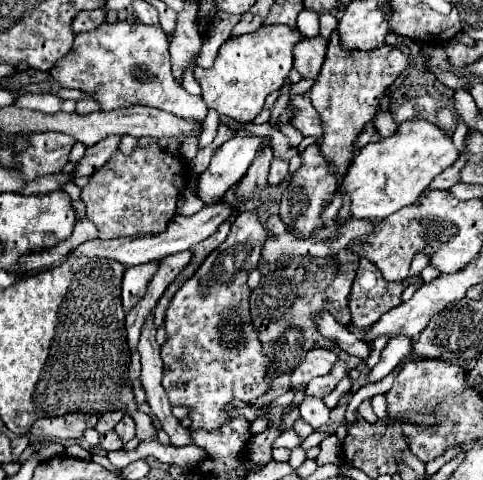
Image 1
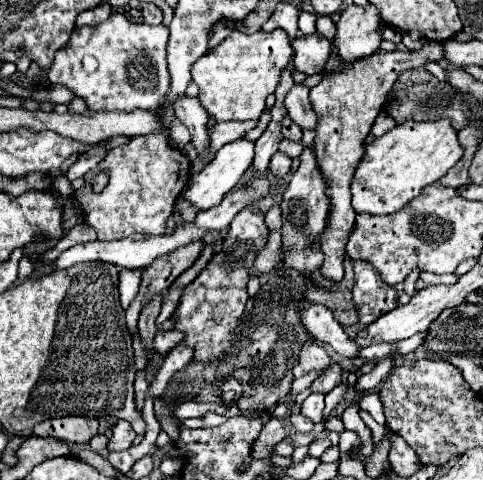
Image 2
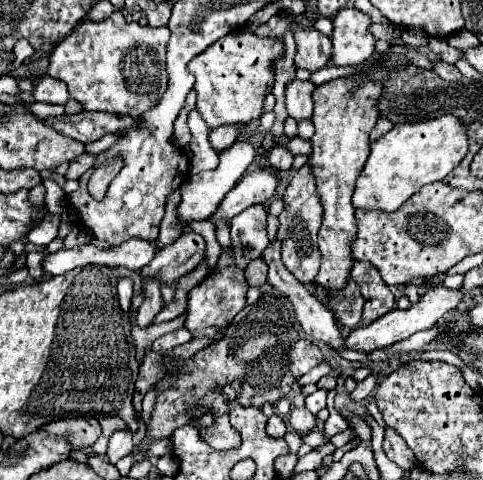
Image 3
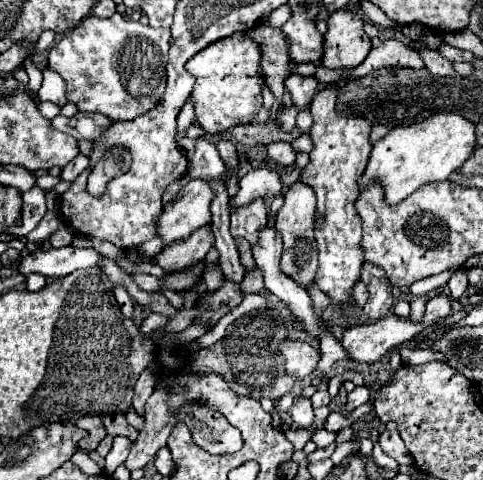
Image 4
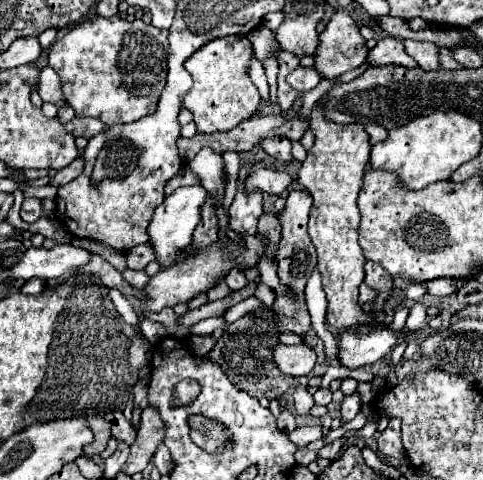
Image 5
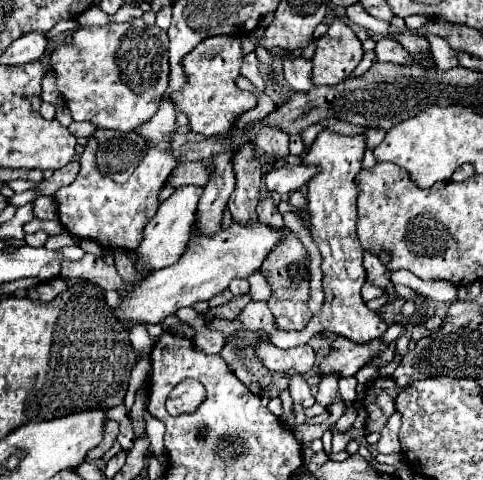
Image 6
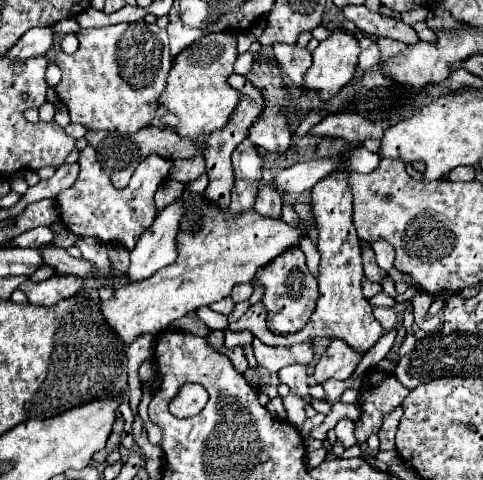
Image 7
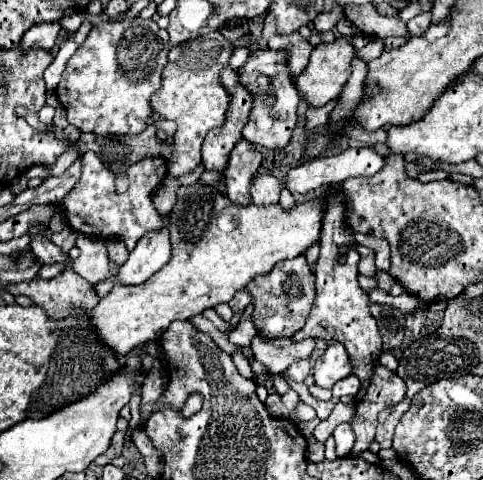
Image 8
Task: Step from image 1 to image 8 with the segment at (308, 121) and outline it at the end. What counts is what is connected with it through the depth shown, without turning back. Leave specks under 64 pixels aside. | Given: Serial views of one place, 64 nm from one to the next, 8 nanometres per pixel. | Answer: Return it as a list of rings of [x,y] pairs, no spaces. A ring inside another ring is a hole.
[[[294,32],[292,36],[272,36],[268,40],[268,48],[272,50],[286,48],[288,50],[288,68],[292,76],[298,76],[304,70],[304,66],[308,64],[310,52],[312,52],[312,44],[304,40],[298,32]]]

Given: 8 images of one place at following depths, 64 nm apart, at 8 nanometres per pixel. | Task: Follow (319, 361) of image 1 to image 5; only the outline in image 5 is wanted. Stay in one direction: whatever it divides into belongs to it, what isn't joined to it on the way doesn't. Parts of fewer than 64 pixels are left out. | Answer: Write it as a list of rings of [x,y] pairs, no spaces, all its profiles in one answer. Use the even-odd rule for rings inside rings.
[[[276,344],[272,348],[272,360],[280,368],[280,372],[292,378],[300,378],[300,376],[306,376],[314,368],[316,352],[306,344],[298,344],[298,346]]]

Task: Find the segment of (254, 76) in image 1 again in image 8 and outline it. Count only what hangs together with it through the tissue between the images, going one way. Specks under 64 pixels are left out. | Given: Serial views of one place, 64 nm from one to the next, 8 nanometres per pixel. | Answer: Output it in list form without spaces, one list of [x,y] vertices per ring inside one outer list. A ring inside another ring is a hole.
[[[208,32],[186,40],[168,52],[168,64],[162,72],[162,88],[152,96],[152,114],[178,124],[178,132],[174,134],[174,156],[168,162],[168,176],[172,178],[192,172],[202,162],[198,156],[206,132],[224,124],[230,96],[220,84],[218,74],[228,66],[232,48],[234,46],[220,32]]]

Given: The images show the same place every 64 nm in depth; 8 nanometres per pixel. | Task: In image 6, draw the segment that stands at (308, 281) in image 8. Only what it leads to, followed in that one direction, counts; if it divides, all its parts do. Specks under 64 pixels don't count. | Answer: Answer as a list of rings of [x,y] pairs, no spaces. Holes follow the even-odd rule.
[[[286,228],[284,240],[270,252],[270,256],[260,266],[260,272],[266,276],[272,296],[268,300],[270,312],[274,316],[274,324],[280,330],[302,330],[306,328],[312,312],[308,308],[310,300],[310,274],[308,274],[308,252],[294,232]]]

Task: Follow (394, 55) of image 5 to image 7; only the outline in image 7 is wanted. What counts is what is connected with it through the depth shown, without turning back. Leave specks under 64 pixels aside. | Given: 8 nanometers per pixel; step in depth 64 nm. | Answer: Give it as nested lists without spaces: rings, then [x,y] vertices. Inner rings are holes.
[[[380,38],[378,46],[380,46],[380,52],[382,52],[382,58],[392,58],[394,54],[406,50],[406,44],[400,44],[400,42],[388,40],[388,38]]]

